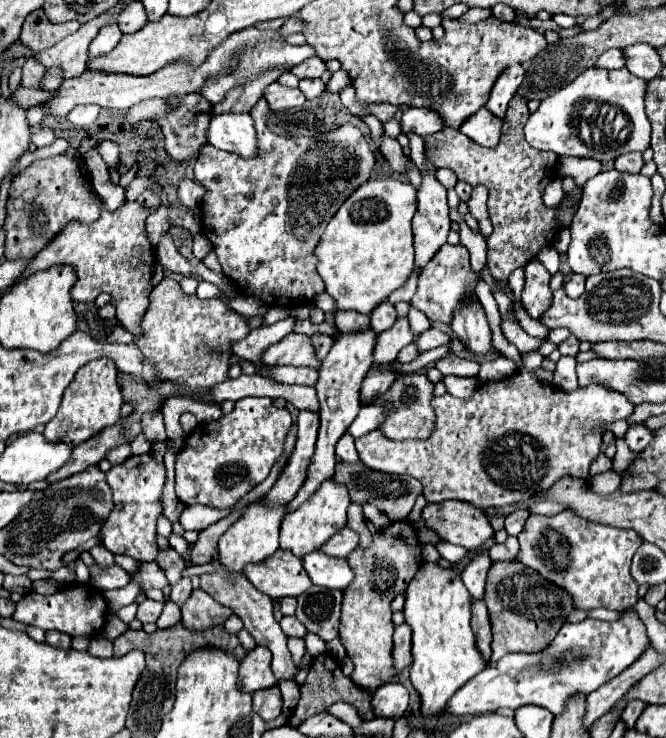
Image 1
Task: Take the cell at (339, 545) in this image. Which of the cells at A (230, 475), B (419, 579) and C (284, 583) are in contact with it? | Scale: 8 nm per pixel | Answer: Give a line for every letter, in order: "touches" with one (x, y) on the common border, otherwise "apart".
A: apart
B: apart
C: apart

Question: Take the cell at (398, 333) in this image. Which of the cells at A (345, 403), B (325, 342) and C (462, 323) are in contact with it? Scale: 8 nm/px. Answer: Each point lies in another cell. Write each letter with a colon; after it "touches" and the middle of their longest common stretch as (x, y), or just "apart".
A: touches (372, 348)
B: apart
C: apart

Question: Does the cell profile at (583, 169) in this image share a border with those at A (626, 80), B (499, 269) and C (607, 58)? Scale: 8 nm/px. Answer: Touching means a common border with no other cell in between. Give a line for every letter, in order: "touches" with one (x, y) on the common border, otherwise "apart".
A: touches (582, 156)
B: touches (556, 165)
C: apart

